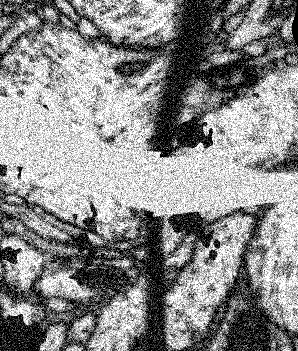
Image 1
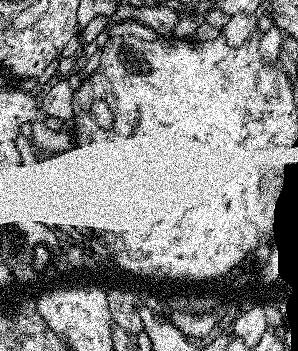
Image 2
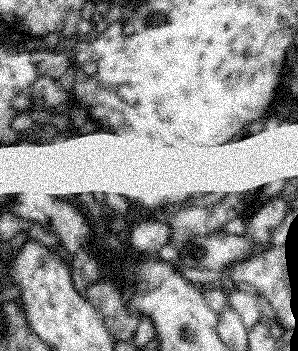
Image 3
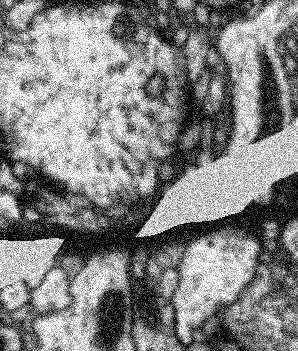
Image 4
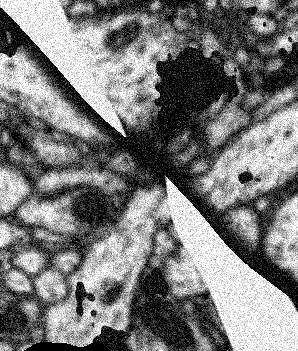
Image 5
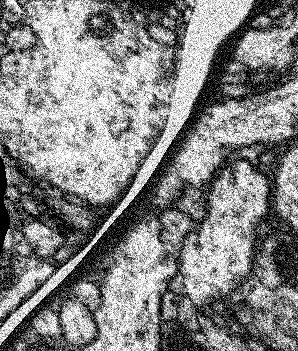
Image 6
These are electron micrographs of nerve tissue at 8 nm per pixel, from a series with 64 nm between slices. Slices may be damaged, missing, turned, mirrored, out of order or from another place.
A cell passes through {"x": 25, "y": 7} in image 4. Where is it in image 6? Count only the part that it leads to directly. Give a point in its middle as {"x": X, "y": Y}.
{"x": 21, "y": 39}

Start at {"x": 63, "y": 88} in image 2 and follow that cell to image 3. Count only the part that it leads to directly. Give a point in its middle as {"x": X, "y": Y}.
{"x": 53, "y": 64}

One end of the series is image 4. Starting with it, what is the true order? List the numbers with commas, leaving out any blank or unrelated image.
4, 2, 3, 6, 5, 1

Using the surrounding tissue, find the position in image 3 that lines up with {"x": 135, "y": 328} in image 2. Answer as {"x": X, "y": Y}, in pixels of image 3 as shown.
{"x": 136, "y": 325}

